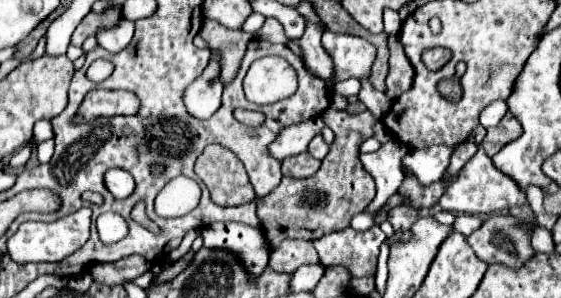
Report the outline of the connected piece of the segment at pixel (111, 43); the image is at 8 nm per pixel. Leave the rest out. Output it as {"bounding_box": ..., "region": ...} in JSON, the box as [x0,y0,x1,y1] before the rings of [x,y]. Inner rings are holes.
{"bounding_box":[96,17,134,53],"region":[[[120,17],[120,21],[116,23],[116,27],[100,27],[100,31],[96,33],[96,39],[102,47],[106,47],[112,53],[118,53],[122,47],[126,47],[126,43],[130,43],[134,33],[134,23]]]}

